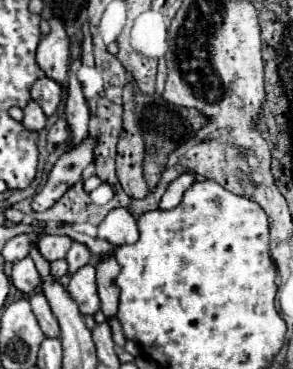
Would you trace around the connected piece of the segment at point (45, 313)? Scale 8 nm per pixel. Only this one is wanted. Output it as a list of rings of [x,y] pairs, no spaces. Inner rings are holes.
[[[32,293],[32,297],[28,299],[30,301],[30,307],[44,331],[46,337],[60,337],[60,327],[58,327],[58,321],[56,317],[52,315],[50,307],[48,307],[48,301],[42,293]]]

